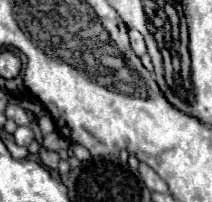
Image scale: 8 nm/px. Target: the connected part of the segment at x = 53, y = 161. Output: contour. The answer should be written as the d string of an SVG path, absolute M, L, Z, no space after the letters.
M40 147L40 159L42 159L42 165L46 165L48 169L56 169L58 167L58 153L56 151L48 151L46 147Z

